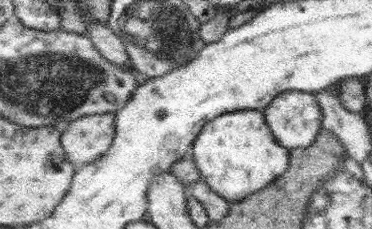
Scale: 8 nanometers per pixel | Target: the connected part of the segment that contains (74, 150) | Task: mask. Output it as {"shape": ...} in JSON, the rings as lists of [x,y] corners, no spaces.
{"shape":[[[116,114],[91,115],[71,122],[62,133],[68,159],[76,166],[94,163],[115,140]]]}

